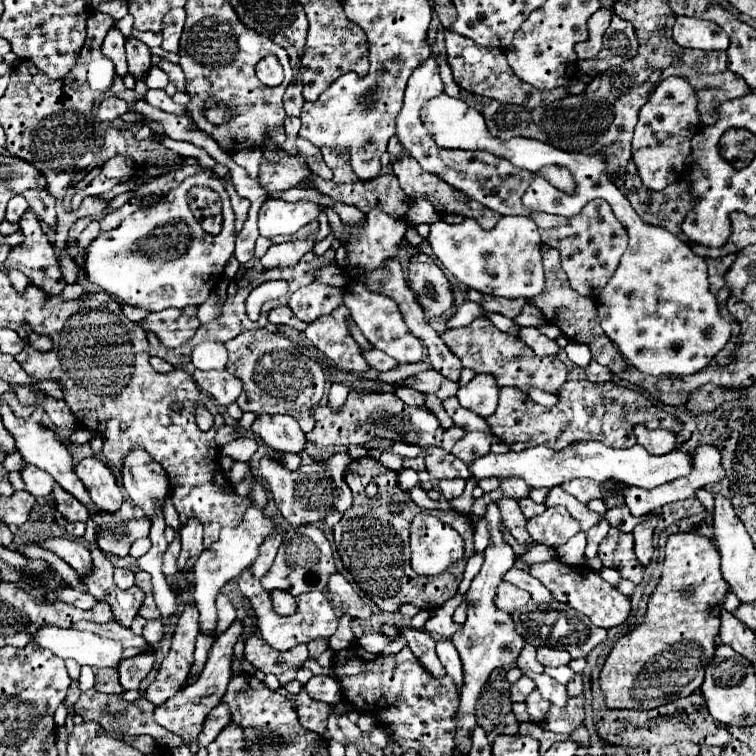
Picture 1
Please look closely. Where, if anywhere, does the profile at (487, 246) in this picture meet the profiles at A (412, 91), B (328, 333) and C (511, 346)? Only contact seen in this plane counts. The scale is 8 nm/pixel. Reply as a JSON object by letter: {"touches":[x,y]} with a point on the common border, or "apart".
{"A":{"touches":[515,214]},"B":"apart","C":"apart"}

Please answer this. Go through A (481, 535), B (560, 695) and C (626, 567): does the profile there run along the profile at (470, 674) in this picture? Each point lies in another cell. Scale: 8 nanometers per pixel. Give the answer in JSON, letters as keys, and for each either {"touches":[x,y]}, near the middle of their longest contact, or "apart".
{"A":{"touches":[487,531]},"B":"apart","C":"apart"}

